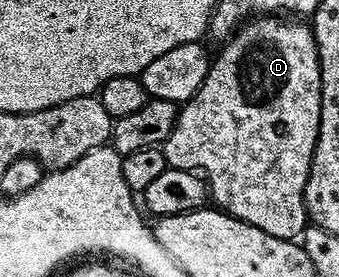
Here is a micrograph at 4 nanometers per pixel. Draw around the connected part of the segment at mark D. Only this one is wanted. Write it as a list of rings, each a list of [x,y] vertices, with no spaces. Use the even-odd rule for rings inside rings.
[[[249,19],[243,22],[240,28],[223,42],[224,50],[217,57],[215,54],[211,58],[208,74],[202,87],[198,87],[195,95],[179,106],[174,131],[170,131],[170,135],[164,140],[162,146],[169,169],[190,169],[203,174],[211,200],[223,212],[230,214],[231,217],[236,217],[239,221],[245,221],[266,231],[266,235],[274,235],[283,241],[299,238],[309,224],[304,192],[308,182],[308,172],[312,166],[312,156],[316,150],[316,140],[320,134],[320,56],[311,24],[304,22],[303,25],[300,21],[303,20]]]

